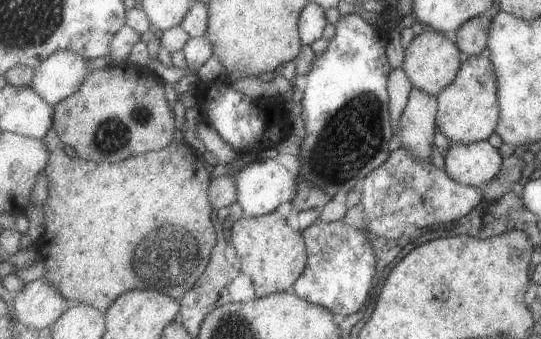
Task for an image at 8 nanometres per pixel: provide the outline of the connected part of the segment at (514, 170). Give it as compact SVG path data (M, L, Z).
M517 155L502 159L499 172L481 190L482 201L497 201L503 193L518 191L517 182L521 179L521 170L525 161Z

